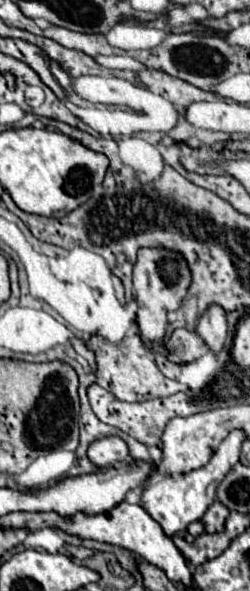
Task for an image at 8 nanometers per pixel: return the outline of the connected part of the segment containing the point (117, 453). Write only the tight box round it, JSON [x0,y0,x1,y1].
[88,436,130,468]

